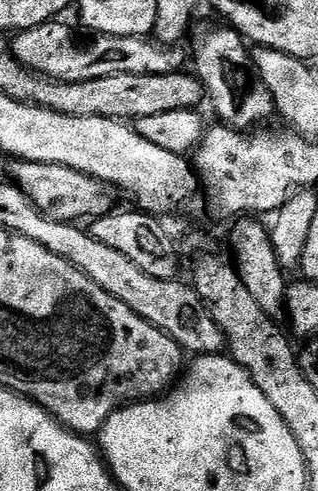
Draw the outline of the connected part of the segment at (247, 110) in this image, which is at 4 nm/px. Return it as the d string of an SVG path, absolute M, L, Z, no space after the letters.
M221 26L214 27L199 37L198 44L194 47L194 55L192 51L192 71L202 82L208 103L210 99L215 113L222 118L219 120L225 126L233 127L235 131L246 133L259 126L258 114L261 111L268 113L274 111L274 102L264 81L258 76L254 56L247 40L243 39L233 27Z

